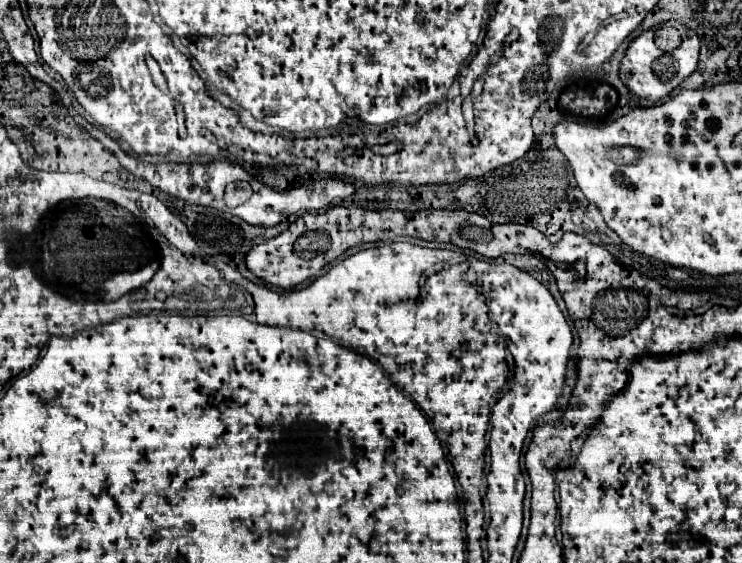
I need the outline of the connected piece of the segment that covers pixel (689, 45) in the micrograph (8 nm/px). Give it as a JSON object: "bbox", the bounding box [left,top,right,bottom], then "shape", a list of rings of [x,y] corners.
{"bbox":[621,28,699,100],"shape":[[[685,28],[683,30],[683,42],[677,50],[663,52],[661,48],[655,46],[653,42],[655,32],[647,30],[641,32],[627,48],[623,60],[621,60],[621,80],[623,84],[637,94],[639,98],[647,98],[647,100],[663,100],[667,98],[691,72],[697,70],[697,60],[699,60],[699,38],[695,34],[695,30]]]}

